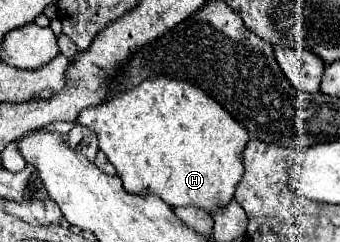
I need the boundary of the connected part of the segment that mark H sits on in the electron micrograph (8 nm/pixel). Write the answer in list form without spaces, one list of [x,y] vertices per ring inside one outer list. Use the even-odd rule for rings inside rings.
[[[157,76],[143,84],[113,96],[99,106],[85,108],[75,122],[55,122],[41,129],[66,135],[75,124],[87,126],[97,134],[99,150],[117,168],[123,186],[131,194],[157,194],[169,206],[197,206],[213,212],[215,206],[225,206],[243,176],[243,150],[249,140],[247,130],[217,104],[207,92],[189,82]]]

